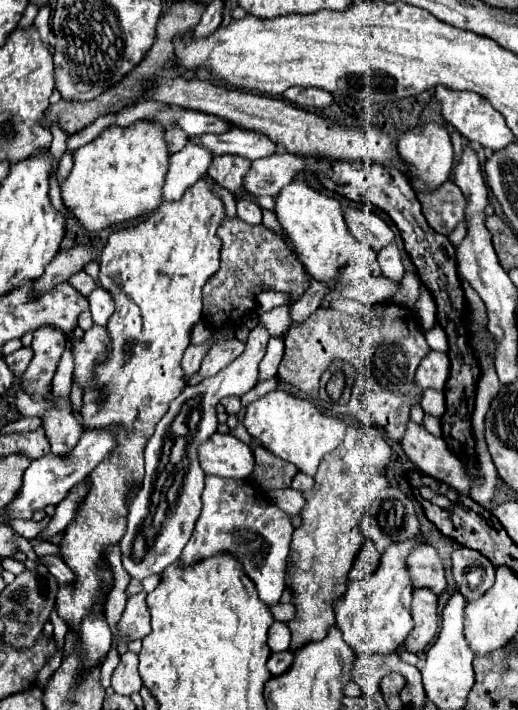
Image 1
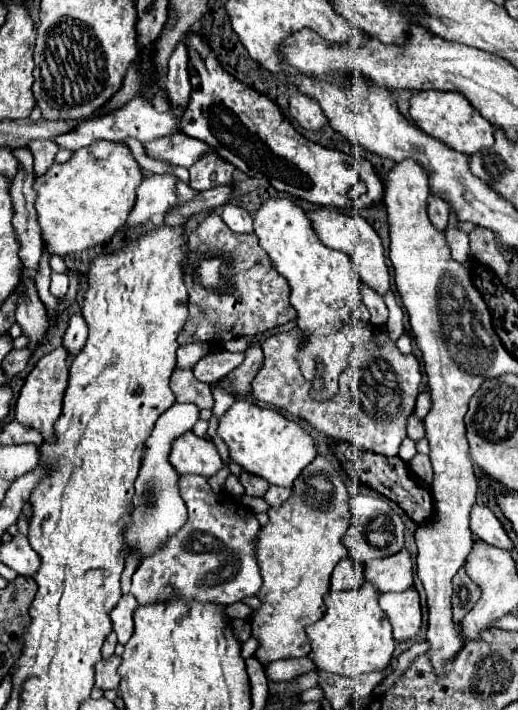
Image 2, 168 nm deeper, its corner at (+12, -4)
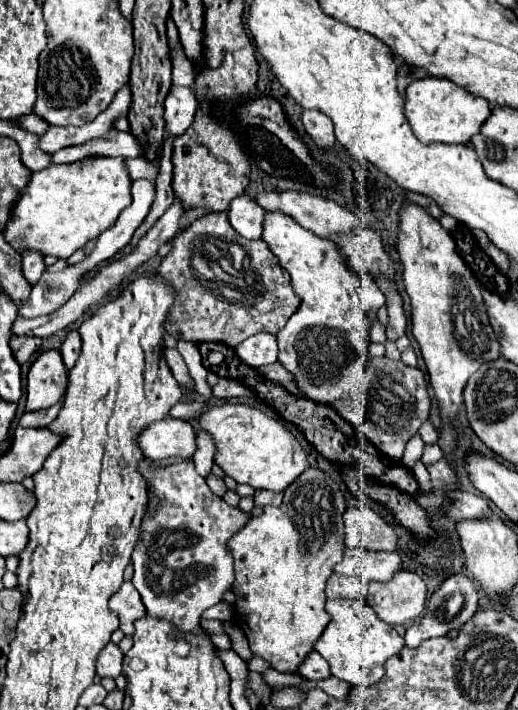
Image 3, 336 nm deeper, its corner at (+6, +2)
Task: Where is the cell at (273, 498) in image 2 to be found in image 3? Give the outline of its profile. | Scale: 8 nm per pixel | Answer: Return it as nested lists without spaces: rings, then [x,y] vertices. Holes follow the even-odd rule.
[[[256,490],[254,492],[254,502],[256,502],[256,506],[268,506],[268,504],[278,506],[282,502],[282,494],[272,492],[272,490]]]

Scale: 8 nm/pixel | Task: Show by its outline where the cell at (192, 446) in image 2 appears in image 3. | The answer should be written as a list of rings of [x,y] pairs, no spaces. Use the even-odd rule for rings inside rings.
[[[168,416],[162,422],[156,422],[150,432],[142,434],[138,444],[150,460],[176,456],[190,460],[196,452],[196,430],[190,422]]]

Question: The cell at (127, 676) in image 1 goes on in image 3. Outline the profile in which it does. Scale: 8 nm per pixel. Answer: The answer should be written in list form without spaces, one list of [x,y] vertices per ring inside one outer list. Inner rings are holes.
[[[108,642],[108,646],[100,652],[96,662],[96,674],[100,678],[118,678],[122,672],[122,658],[124,654],[114,642]]]

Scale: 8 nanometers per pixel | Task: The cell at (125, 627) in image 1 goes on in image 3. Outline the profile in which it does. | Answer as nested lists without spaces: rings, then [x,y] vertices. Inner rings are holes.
[[[124,582],[122,588],[110,598],[110,610],[116,612],[120,620],[120,630],[126,636],[134,634],[134,620],[146,616],[146,606],[142,606],[142,598],[132,582]]]

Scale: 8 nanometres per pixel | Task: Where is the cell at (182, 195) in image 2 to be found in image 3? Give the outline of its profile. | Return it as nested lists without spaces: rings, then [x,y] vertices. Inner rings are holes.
[[[128,158],[126,160],[128,170],[130,170],[130,178],[138,180],[138,178],[146,178],[146,180],[156,180],[160,168],[158,168],[158,160],[148,160],[148,158]]]

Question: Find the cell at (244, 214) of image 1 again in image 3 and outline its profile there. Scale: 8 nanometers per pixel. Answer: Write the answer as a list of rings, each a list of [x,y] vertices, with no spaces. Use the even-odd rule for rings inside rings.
[[[238,196],[230,202],[230,210],[228,210],[228,218],[232,228],[250,240],[258,240],[262,236],[262,218],[264,218],[264,210],[248,196]]]

